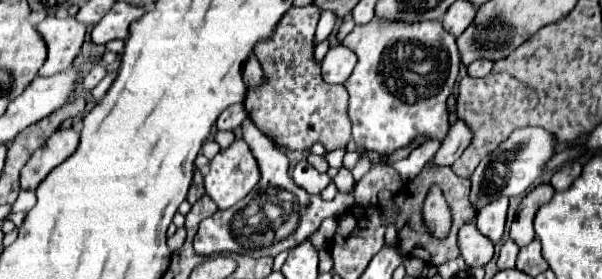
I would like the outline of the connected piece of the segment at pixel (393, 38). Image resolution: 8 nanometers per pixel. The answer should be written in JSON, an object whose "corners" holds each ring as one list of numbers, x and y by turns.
{"corners":[[374,18,364,26,354,26,354,30,344,38,342,44,354,50,354,54,358,56,358,64,352,76,344,82,344,86,350,94,348,116,352,122,352,138,360,148,378,150,388,156,394,150,406,148,418,136,426,136,428,140,444,140,448,132,446,98,454,90,454,82,458,78,460,68,460,56,454,36,448,34,440,22,384,24]]}

